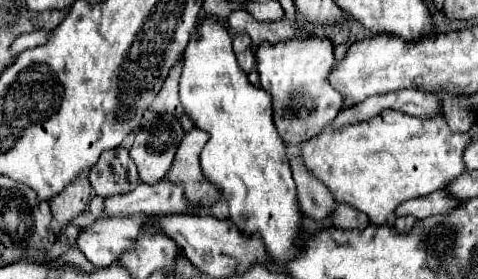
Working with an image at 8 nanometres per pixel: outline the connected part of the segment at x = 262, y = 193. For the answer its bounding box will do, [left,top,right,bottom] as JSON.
[181,18,303,262]

